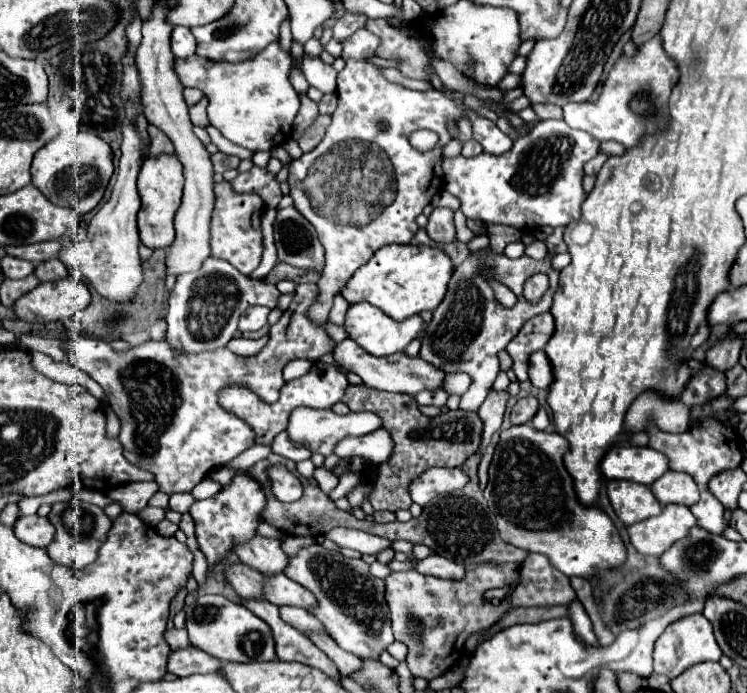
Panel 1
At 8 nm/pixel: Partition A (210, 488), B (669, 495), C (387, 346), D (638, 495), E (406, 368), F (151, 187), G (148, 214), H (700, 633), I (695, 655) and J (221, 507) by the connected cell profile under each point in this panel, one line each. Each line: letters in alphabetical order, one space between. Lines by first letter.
A
B
C
D
E
F G
H I
J

